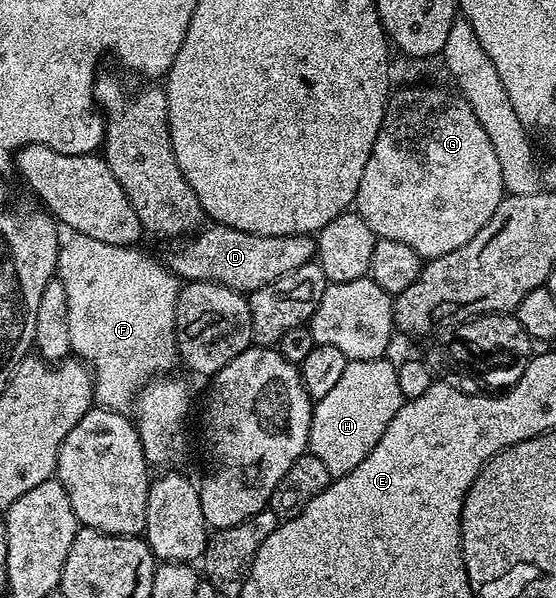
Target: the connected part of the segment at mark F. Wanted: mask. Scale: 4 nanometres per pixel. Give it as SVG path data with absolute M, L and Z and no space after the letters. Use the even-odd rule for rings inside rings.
M74 234L58 247L56 278L62 282L68 300L70 349L92 371L95 403L110 410L129 411L135 405L138 391L155 376L170 372L165 370L172 369L179 357L174 333L178 275L149 258L142 248L104 244L92 240L92 236Z

